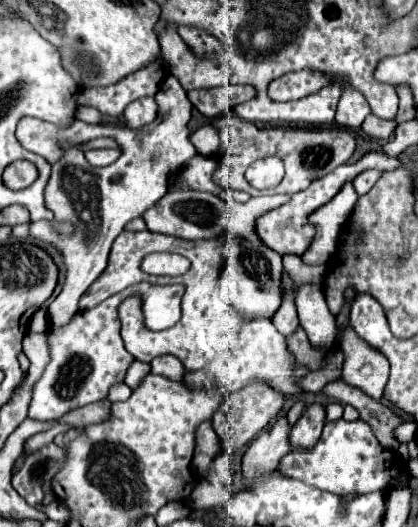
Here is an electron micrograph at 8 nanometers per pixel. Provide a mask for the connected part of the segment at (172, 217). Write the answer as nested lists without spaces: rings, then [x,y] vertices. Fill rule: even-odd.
[[[182,191],[182,193],[166,193],[158,205],[150,207],[142,213],[142,219],[150,231],[166,233],[182,239],[214,239],[222,237],[228,243],[228,259],[222,267],[222,287],[228,291],[232,307],[240,315],[240,319],[272,319],[282,303],[282,257],[268,249],[258,235],[254,233],[254,221],[262,213],[284,205],[290,201],[290,195],[270,195],[256,197],[248,203],[240,205],[234,201],[222,201],[212,193],[202,191]]]

